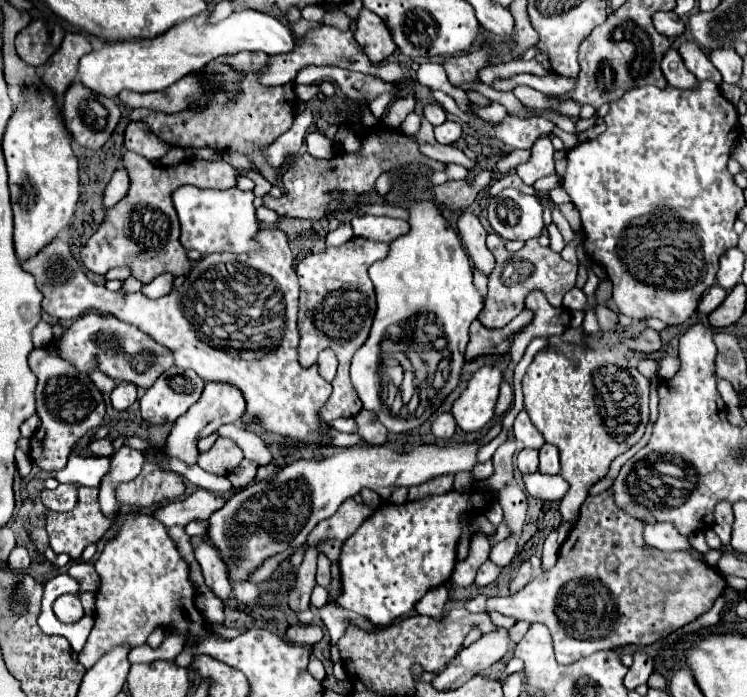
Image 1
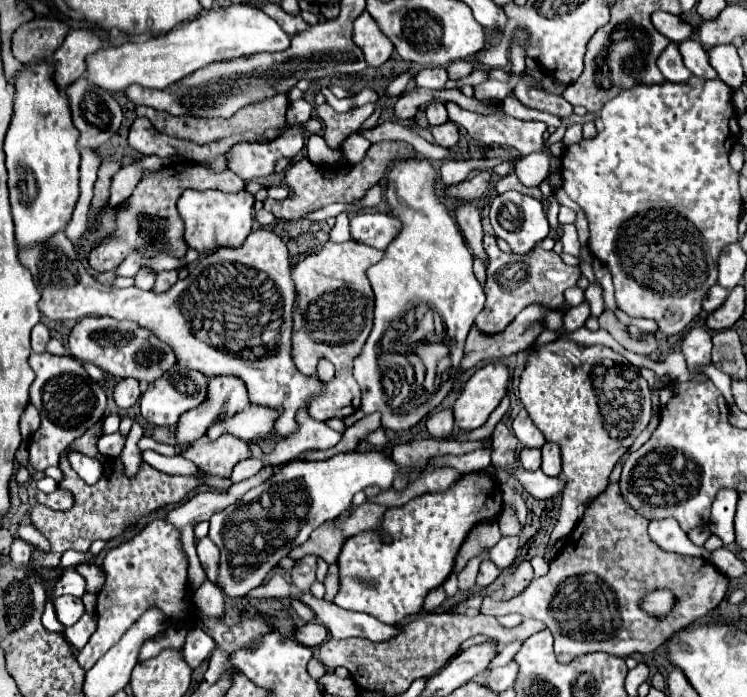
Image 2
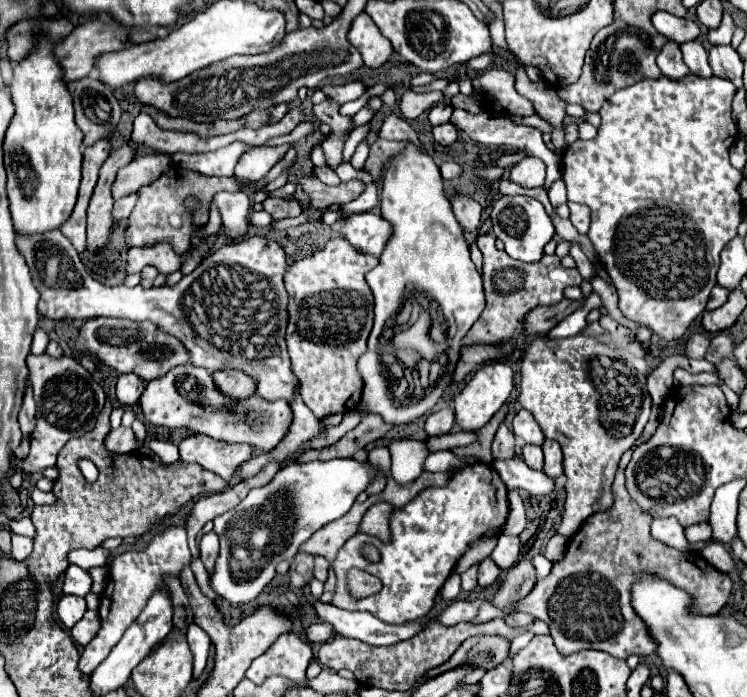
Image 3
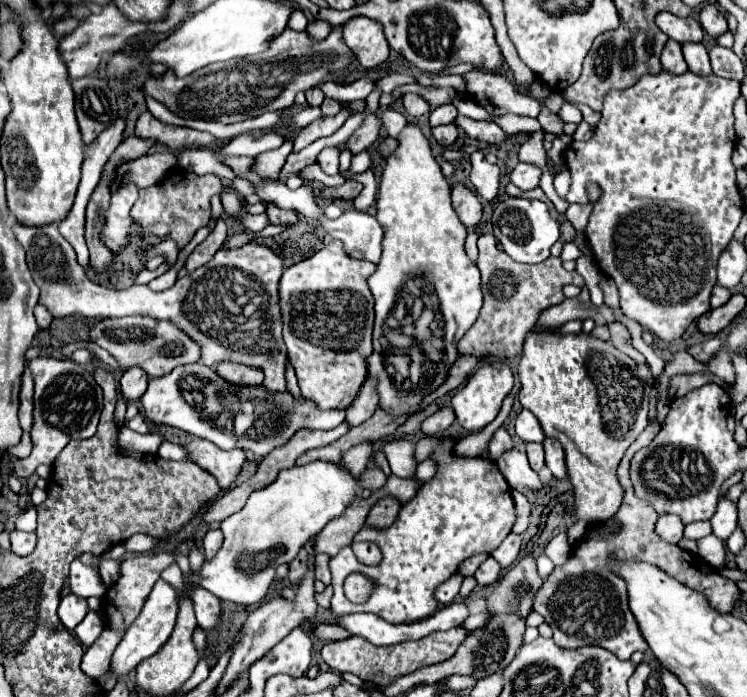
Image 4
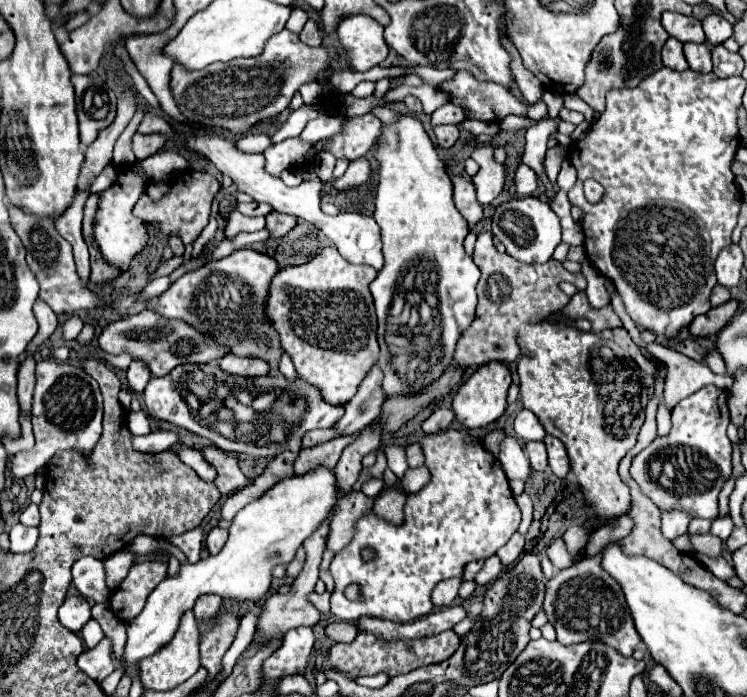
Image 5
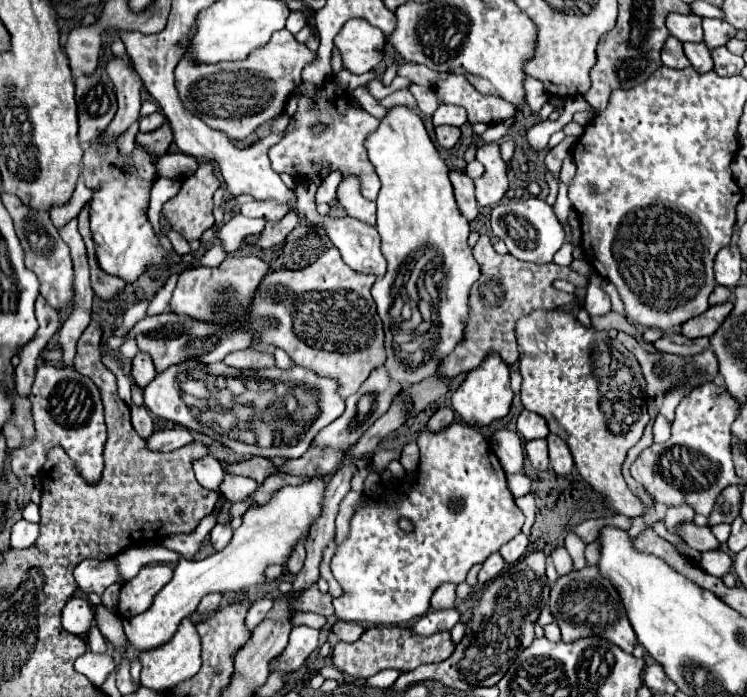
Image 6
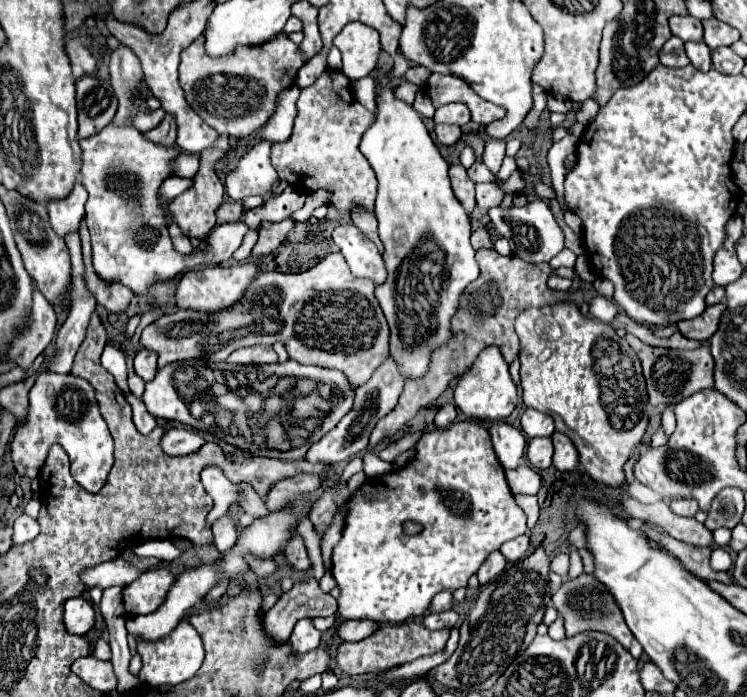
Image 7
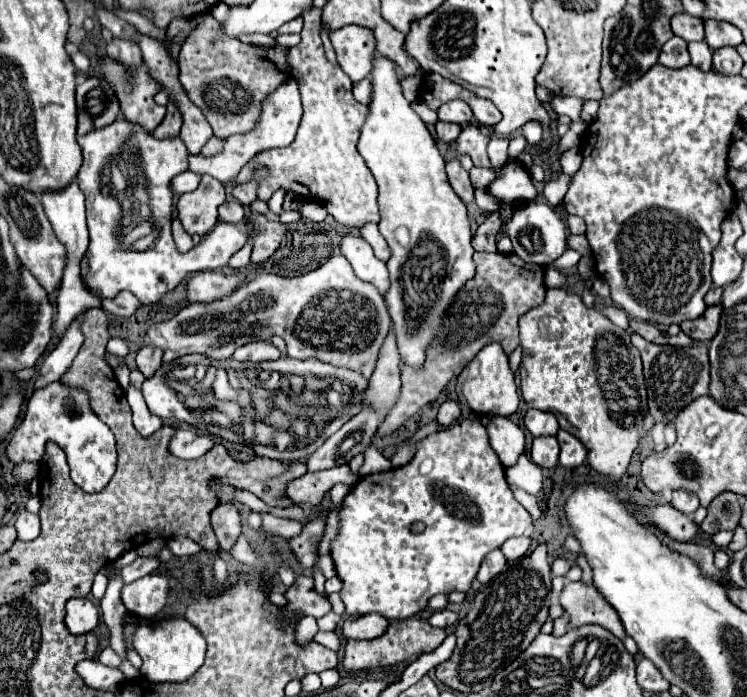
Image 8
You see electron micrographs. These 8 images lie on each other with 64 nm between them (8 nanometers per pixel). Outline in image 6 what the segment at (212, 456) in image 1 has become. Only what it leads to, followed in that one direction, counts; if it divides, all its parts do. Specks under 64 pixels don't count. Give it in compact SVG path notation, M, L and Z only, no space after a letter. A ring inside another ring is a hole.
M220 460L222 464L222 470L224 470L224 480L220 482L220 494L224 498L228 498L230 502L236 502L236 500L242 500L242 496L248 496L250 492L254 492L254 488L258 486L252 478L248 476L236 476L232 474L228 468L230 464Z

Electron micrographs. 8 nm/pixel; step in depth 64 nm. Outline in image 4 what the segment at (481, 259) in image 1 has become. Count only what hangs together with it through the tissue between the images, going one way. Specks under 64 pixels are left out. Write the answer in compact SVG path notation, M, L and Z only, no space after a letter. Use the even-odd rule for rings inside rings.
M458 184L452 188L452 206L460 218L460 222L468 228L474 228L482 218L482 204L466 186Z

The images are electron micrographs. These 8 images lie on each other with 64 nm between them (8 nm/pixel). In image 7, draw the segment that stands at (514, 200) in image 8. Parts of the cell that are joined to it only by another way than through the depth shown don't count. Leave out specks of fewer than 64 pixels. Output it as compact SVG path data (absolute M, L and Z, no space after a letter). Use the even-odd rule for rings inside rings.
M516 170L506 182L504 182L504 192L510 192L510 194L516 194L524 188L524 180L522 180L522 174Z

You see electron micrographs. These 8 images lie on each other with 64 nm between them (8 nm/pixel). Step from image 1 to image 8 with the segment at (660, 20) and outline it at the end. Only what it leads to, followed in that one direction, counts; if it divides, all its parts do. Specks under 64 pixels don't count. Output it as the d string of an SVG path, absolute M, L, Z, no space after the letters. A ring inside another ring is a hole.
M676 14L672 18L672 32L686 42L700 42L704 40L704 24L700 18L694 18L690 14Z

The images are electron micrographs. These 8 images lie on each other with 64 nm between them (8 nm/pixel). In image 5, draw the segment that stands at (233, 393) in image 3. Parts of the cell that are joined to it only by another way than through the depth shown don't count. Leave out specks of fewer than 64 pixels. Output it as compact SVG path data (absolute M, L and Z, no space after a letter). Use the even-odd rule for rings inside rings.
M226 354L218 366L226 374L234 376L246 376L246 378L256 378L256 376L266 376L268 374L268 364L264 360L250 360L250 358L238 358Z

